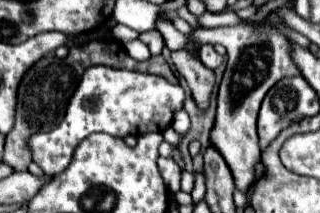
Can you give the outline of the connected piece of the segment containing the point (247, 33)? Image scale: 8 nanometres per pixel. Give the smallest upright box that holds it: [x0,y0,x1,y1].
[156,16,299,194]

